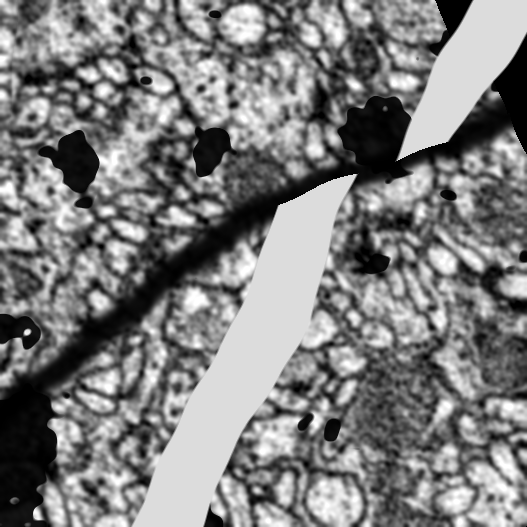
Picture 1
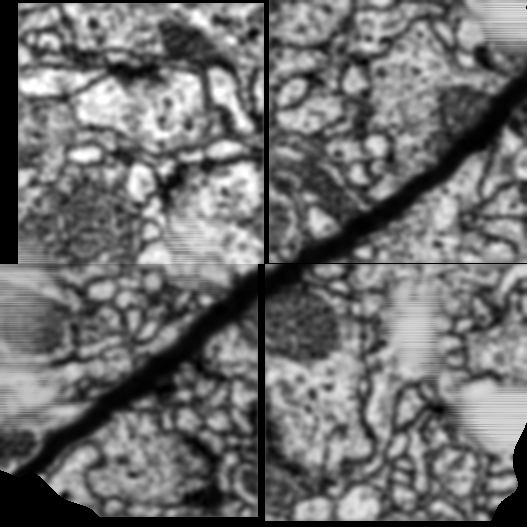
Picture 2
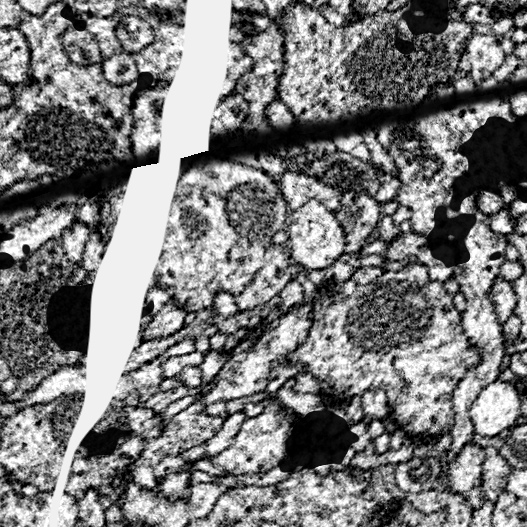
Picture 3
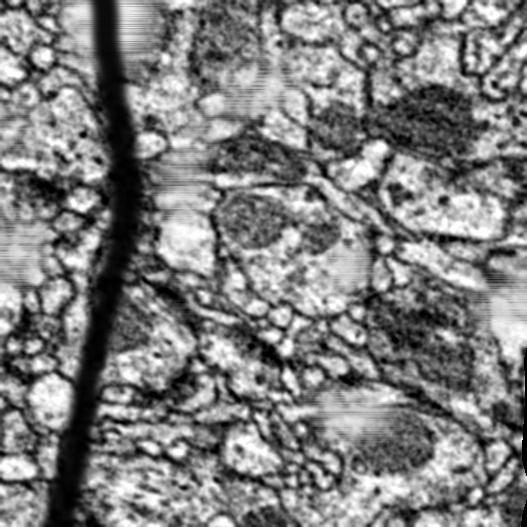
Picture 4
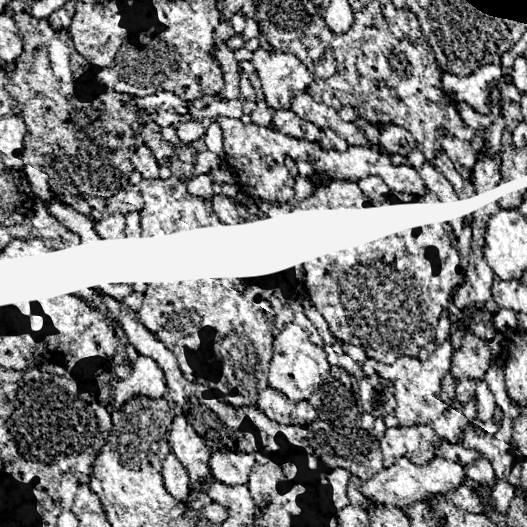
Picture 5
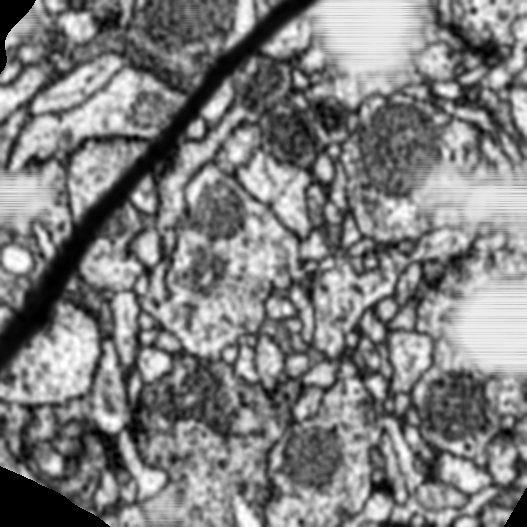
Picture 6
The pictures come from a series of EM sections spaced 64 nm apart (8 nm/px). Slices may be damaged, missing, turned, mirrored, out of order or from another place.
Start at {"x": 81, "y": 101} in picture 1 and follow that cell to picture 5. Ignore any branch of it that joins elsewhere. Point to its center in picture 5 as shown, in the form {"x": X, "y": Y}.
{"x": 407, "y": 481}

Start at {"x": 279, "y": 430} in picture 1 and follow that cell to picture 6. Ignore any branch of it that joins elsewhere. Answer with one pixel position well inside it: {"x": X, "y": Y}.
{"x": 29, "y": 362}

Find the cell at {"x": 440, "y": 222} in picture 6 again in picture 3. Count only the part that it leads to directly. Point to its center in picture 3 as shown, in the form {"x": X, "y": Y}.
{"x": 375, "y": 404}

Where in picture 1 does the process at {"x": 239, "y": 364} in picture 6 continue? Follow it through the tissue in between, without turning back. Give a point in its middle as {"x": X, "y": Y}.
{"x": 347, "y": 361}

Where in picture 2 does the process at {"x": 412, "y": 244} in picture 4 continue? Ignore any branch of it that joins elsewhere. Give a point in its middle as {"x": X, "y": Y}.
{"x": 91, "y": 154}

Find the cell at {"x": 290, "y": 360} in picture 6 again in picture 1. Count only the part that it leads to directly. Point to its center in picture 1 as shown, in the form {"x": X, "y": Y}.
{"x": 396, "y": 279}

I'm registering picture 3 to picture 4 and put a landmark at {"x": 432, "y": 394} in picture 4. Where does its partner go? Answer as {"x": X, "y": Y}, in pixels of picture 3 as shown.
{"x": 47, "y": 376}

